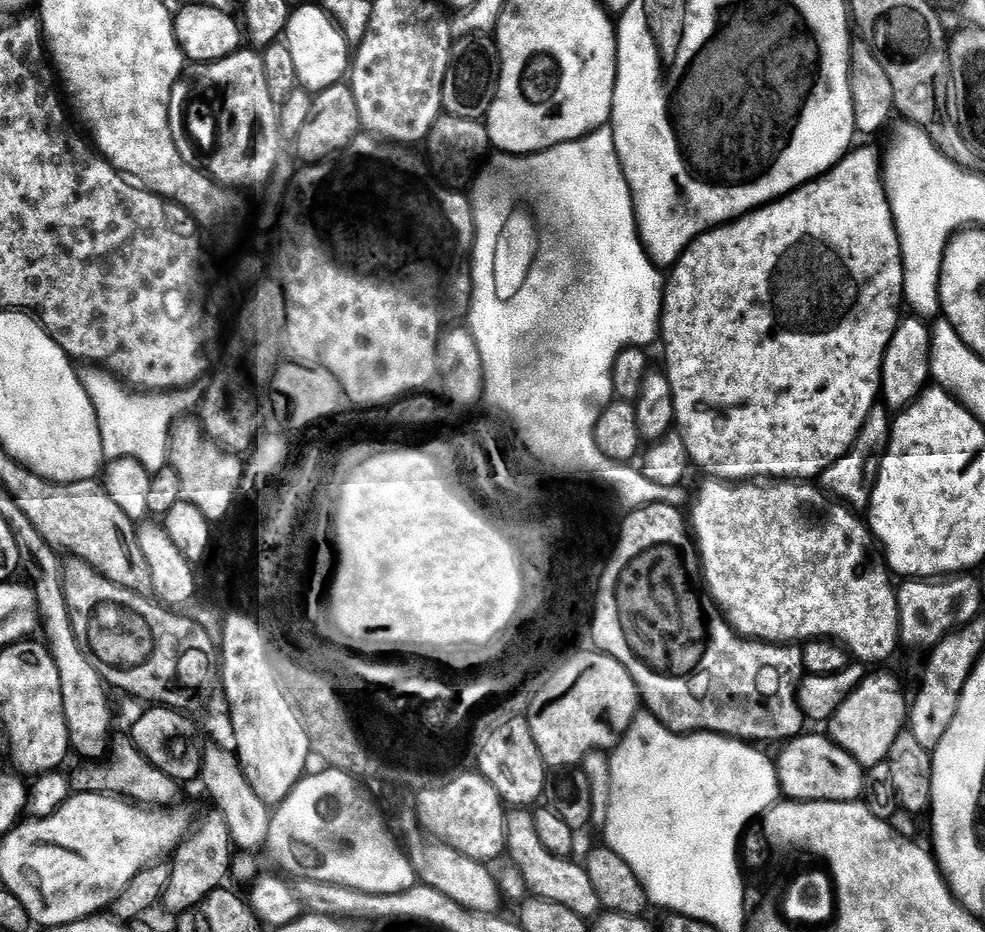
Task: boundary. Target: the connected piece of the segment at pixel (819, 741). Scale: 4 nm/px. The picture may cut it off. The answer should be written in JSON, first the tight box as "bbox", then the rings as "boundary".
{"bbox":[775,734,866,802],"boundary":[[[801,734],[794,740],[789,740],[783,745],[780,752],[780,760],[775,761],[776,773],[780,776],[781,793],[789,800],[801,800],[802,802],[850,802],[860,800],[864,795],[864,782],[866,769],[842,746],[838,746],[827,735],[808,736]]]}

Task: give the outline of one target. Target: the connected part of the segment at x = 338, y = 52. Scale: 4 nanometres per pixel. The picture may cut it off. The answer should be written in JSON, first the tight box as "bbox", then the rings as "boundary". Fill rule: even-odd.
{"bbox":[284,4,352,94],"boundary":[[[304,4],[289,13],[284,40],[296,58],[297,67],[302,68],[303,87],[312,94],[341,83],[349,73],[352,50],[335,20],[325,11],[323,5]],[[308,52],[308,60],[304,60]]]}

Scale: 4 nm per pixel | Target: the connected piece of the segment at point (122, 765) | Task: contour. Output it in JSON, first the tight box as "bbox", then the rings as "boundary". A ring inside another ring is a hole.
{"bbox":[70,734,177,806],"boundary":[[[124,734],[111,741],[103,762],[84,762],[70,776],[70,788],[77,792],[103,792],[105,796],[118,796],[141,806],[170,806],[177,800],[177,781],[170,779],[158,766],[154,766],[140,753],[131,735]]]}

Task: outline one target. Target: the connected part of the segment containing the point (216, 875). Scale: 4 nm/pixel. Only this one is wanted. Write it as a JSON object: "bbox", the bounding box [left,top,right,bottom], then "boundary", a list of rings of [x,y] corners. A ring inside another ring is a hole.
{"bbox":[162,814,234,914],"boundary":[[[212,814],[212,817],[200,829],[198,828],[181,843],[170,860],[172,873],[164,891],[162,904],[163,907],[166,906],[170,911],[176,912],[175,914],[183,914],[196,908],[217,888],[225,887],[224,879],[230,876],[234,868],[234,845],[224,819],[219,814]]]}

